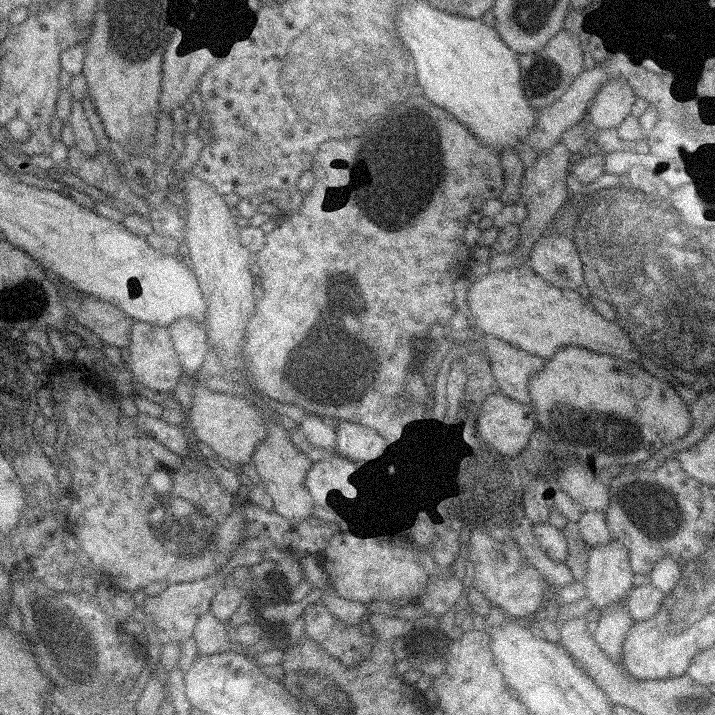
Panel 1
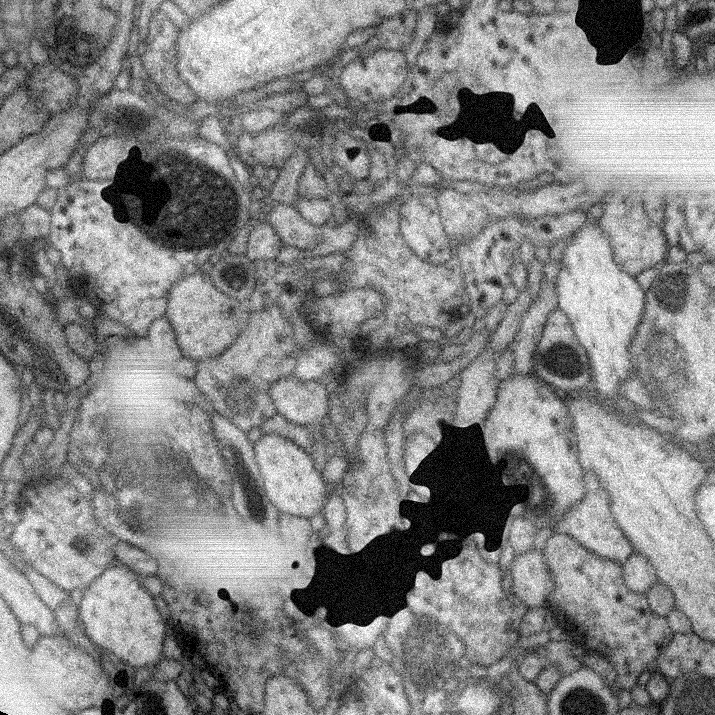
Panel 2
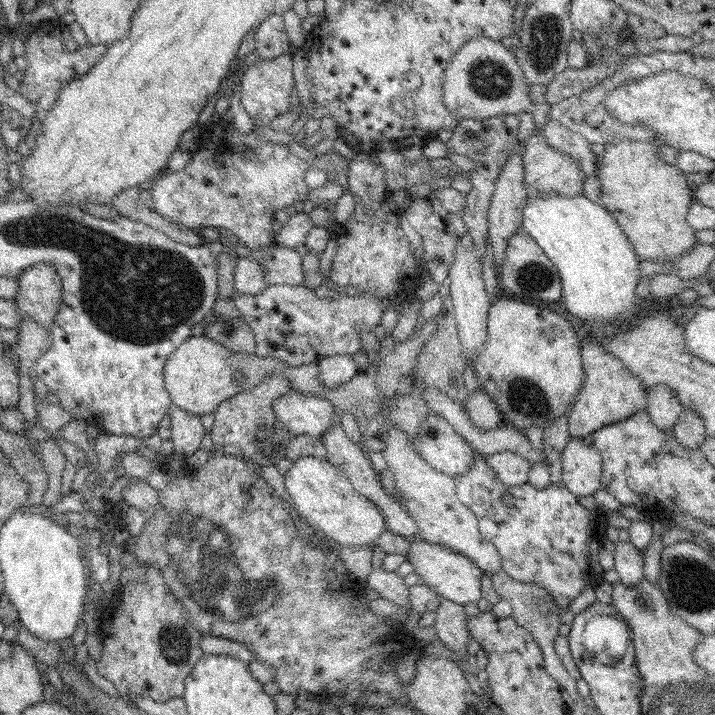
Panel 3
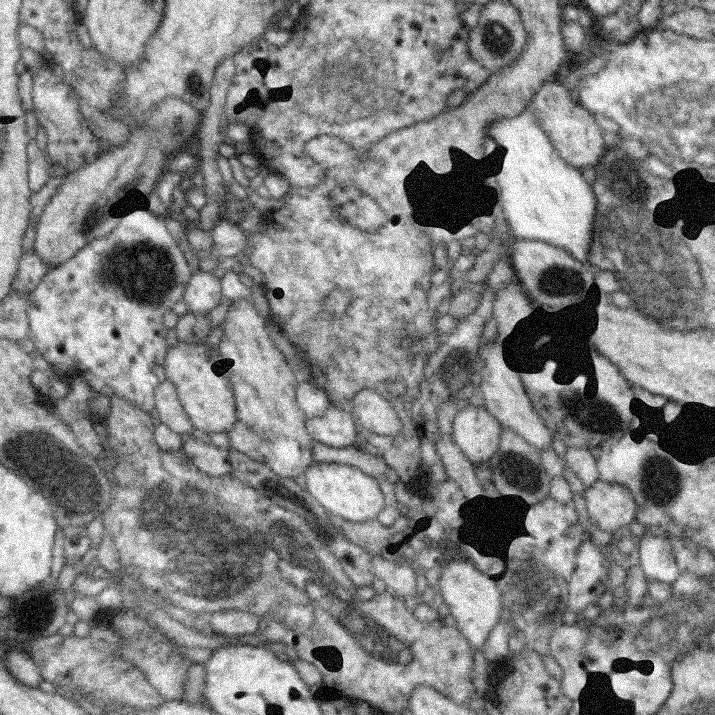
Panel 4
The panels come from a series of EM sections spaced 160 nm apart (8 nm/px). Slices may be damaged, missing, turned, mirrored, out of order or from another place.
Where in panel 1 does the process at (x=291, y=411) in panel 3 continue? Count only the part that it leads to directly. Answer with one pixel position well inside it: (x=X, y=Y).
(x=352, y=440)

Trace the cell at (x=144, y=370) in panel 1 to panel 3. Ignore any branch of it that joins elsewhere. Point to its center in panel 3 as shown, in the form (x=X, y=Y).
(x=188, y=432)

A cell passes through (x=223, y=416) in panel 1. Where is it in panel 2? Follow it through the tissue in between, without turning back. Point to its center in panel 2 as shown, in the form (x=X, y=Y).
(x=207, y=321)

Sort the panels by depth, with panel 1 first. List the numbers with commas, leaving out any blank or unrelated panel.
1, 4, 2, 3

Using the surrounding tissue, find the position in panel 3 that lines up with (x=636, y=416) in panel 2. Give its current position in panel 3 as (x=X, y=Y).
(x=628, y=299)

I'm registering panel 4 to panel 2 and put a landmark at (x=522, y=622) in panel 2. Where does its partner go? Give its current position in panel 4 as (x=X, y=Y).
(x=615, y=530)

